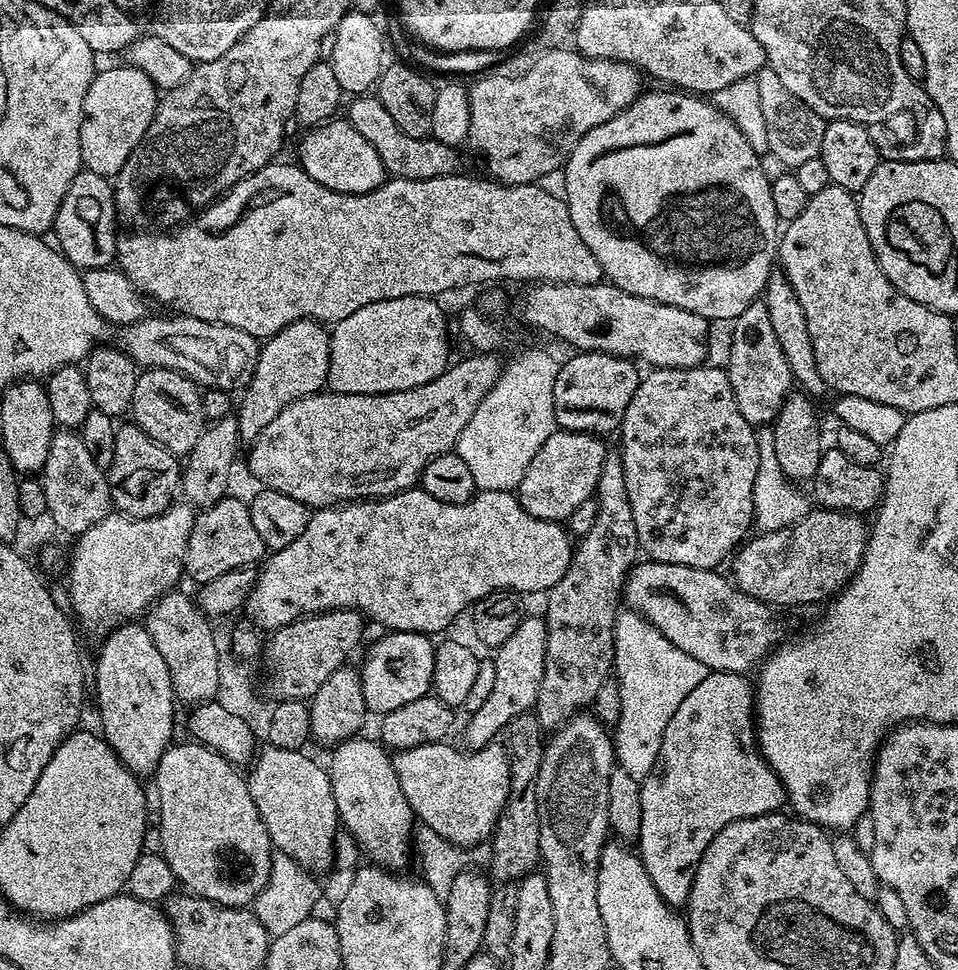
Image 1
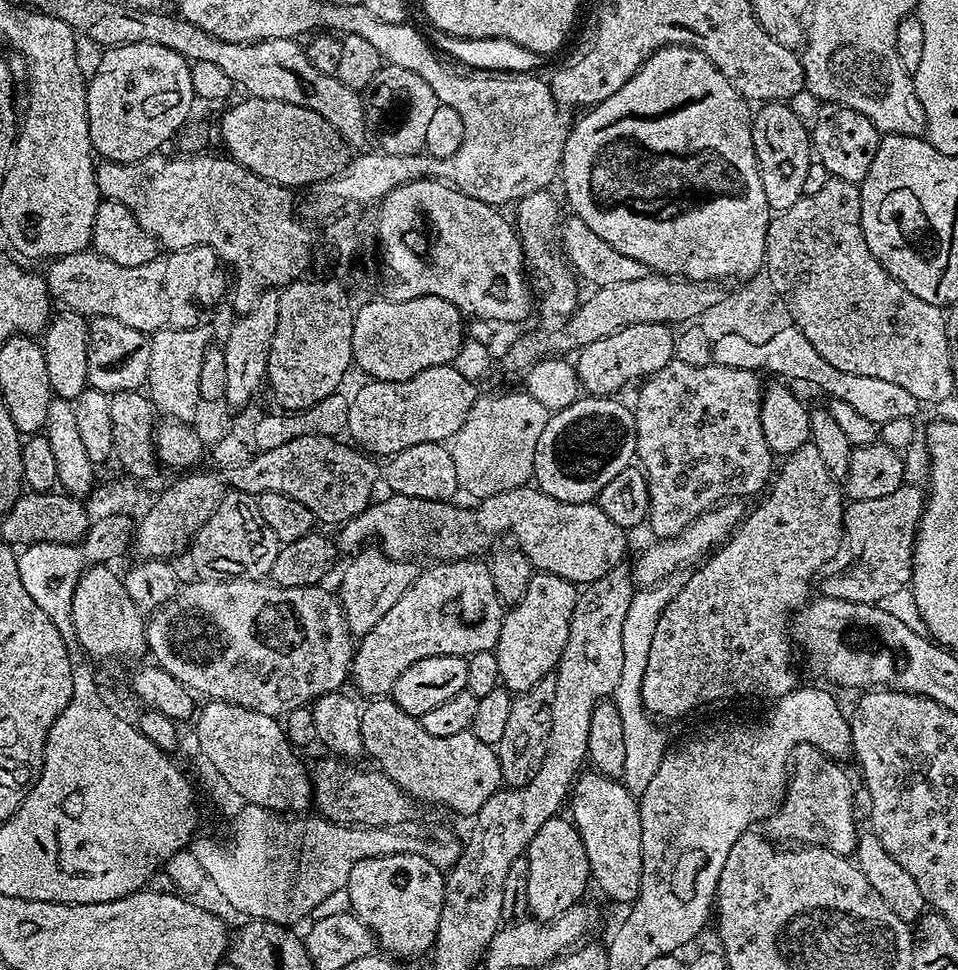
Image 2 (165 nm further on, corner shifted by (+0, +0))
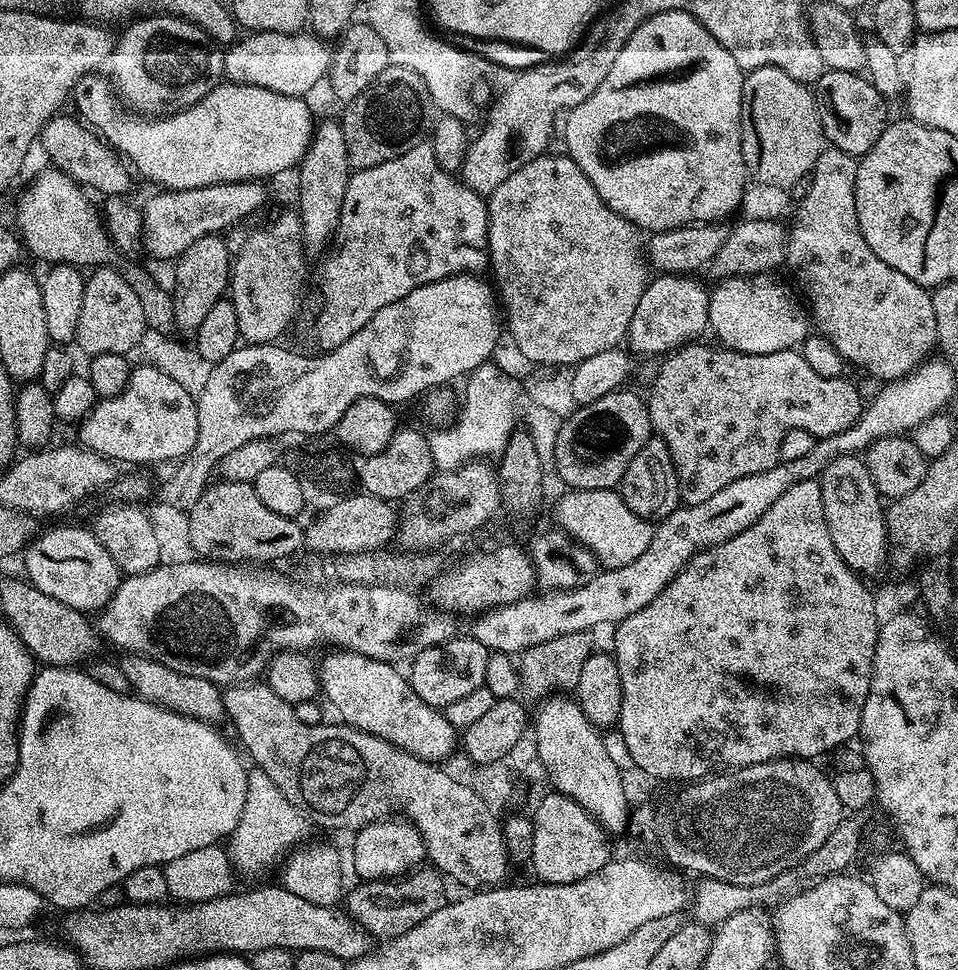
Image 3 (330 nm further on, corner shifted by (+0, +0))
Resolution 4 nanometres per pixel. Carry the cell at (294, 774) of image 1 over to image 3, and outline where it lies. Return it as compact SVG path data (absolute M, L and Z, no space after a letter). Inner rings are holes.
M124 654L119 657L118 663L131 691L139 696L141 700L148 700L159 708L169 708L183 716L189 716L195 720L205 722L223 721L224 697L221 689L211 684L206 678L194 678L190 674L182 674L178 670L170 670L170 666L162 666L162 662L152 660L149 656L138 656L135 654Z

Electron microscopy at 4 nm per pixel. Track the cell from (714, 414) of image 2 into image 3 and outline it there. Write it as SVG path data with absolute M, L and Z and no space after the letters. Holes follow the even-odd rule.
M689 342L682 348L676 349L667 357L668 360L656 372L656 381L652 384L652 393L646 396L648 406L648 417L652 423L652 431L670 450L670 458L676 467L676 481L680 487L680 498L685 505L706 502L722 490L730 482L738 478L746 478L750 474L758 474L762 470L770 470L775 464L780 463L780 447L782 438L790 430L806 430L811 436L823 438L830 434L838 434L850 426L854 426L856 419L860 417L862 403L860 404L860 392L848 380L839 380L836 376L823 376L810 361L804 356L799 356L799 351L783 351L778 353L754 354L729 351L728 348L720 346L707 348L704 342Z

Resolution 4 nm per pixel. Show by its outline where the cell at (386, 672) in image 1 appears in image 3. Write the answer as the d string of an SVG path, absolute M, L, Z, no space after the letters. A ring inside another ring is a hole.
M453 638L445 644L422 650L411 661L410 683L414 694L418 694L418 698L422 698L422 702L426 702L431 708L442 710L450 702L470 694L470 690L484 687L489 651L474 639L460 639Z

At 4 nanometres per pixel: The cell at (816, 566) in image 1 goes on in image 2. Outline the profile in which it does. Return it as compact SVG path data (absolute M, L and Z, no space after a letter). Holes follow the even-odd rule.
M905 484L898 486L894 494L885 494L883 498L866 498L851 501L844 510L842 536L846 541L846 552L852 557L844 568L841 576L832 576L824 584L823 595L838 598L855 604L874 604L888 602L891 596L909 587L912 578L912 547L916 544L916 527L920 524L920 516L924 513L926 492L919 484Z

